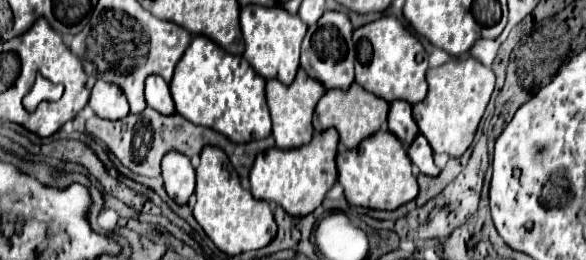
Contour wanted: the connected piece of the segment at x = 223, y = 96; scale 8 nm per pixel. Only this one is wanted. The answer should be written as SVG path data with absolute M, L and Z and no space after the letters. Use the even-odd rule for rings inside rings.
M195 35L171 79L171 95L179 115L191 123L217 129L235 143L271 135L271 115L265 101L265 79L241 55L231 55L209 37Z

